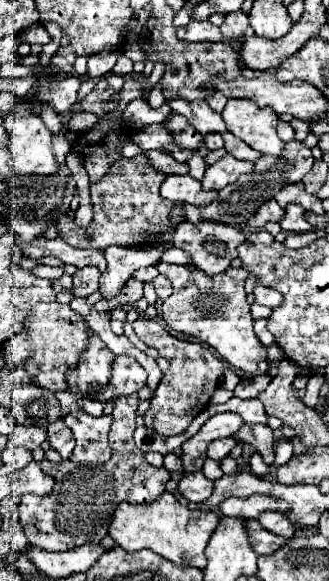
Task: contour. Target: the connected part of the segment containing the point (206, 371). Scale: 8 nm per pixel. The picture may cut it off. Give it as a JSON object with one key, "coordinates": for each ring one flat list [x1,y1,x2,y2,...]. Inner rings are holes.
{"coordinates":[[138,318,132,324,132,328,142,342,156,348,160,352,160,356,166,358,168,364,170,364,168,372,160,380,160,384,158,384,158,388,156,388,152,400,150,400,150,408,144,414,144,426,154,428,162,436,184,434,186,428,190,426,190,422,208,406,210,396,218,388,218,380,224,372,224,362,220,358,216,358,208,346,172,336,154,318],[196,350,200,352,200,360,196,360,196,356,194,356]]}

